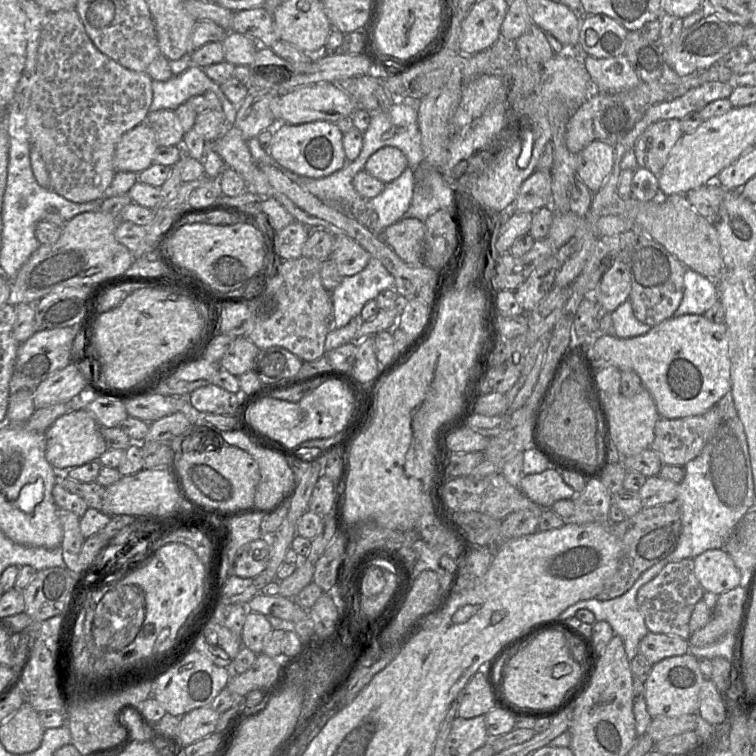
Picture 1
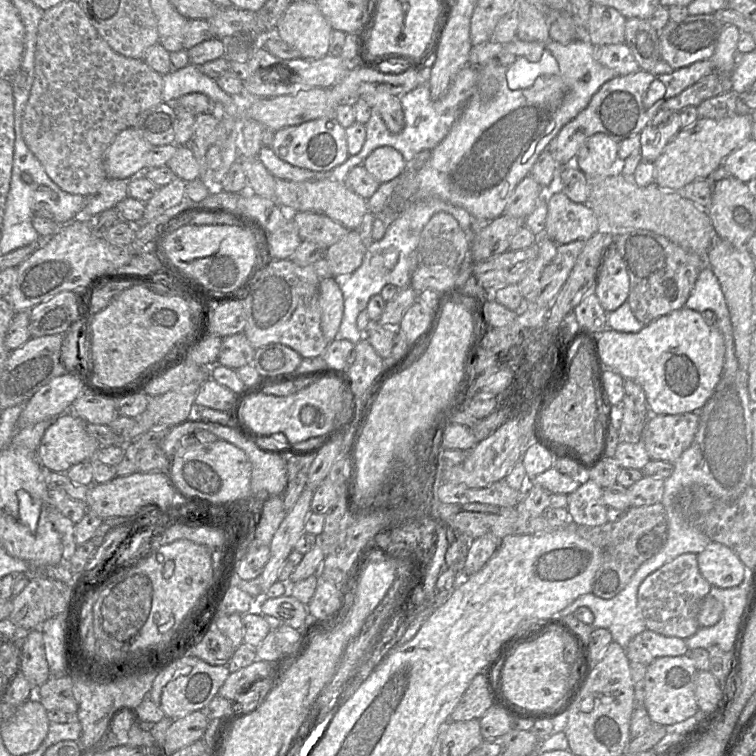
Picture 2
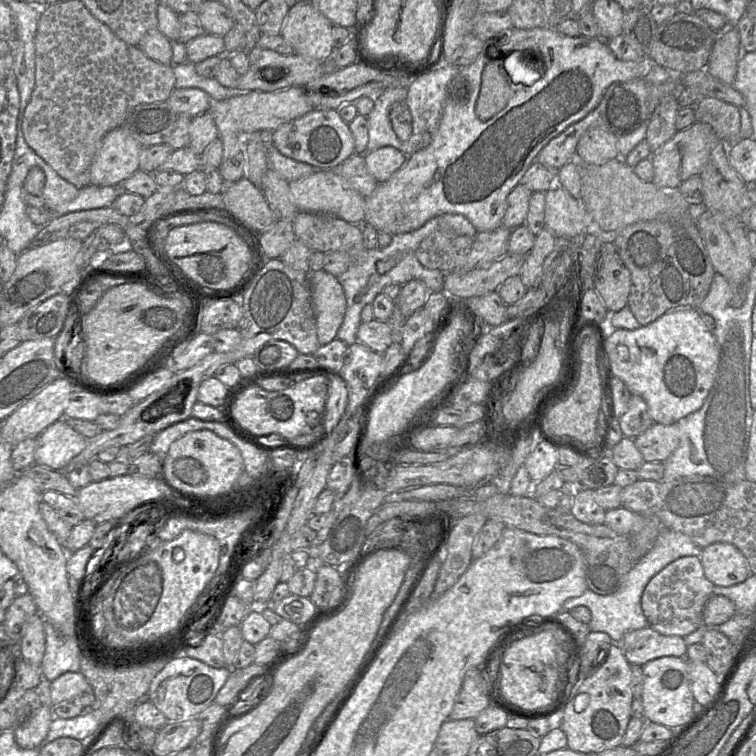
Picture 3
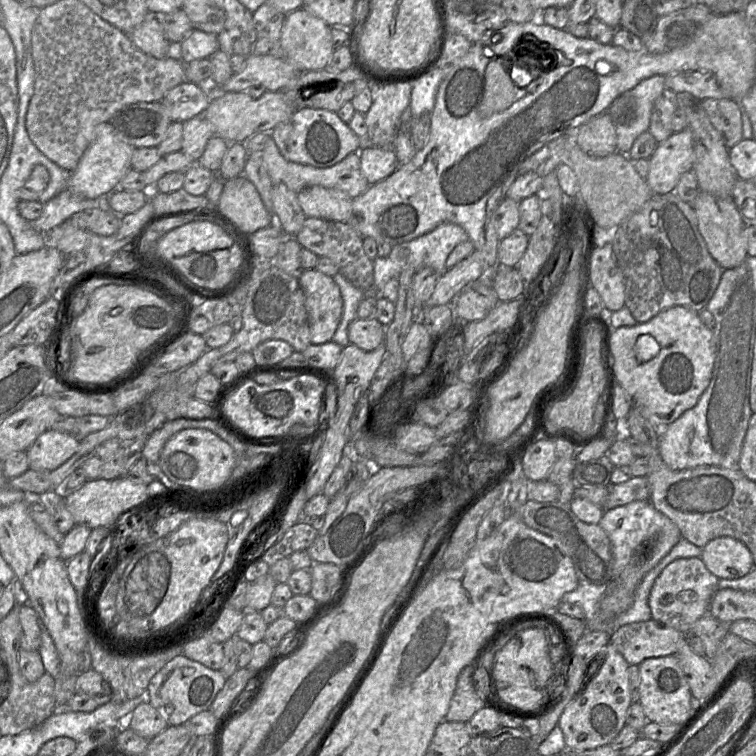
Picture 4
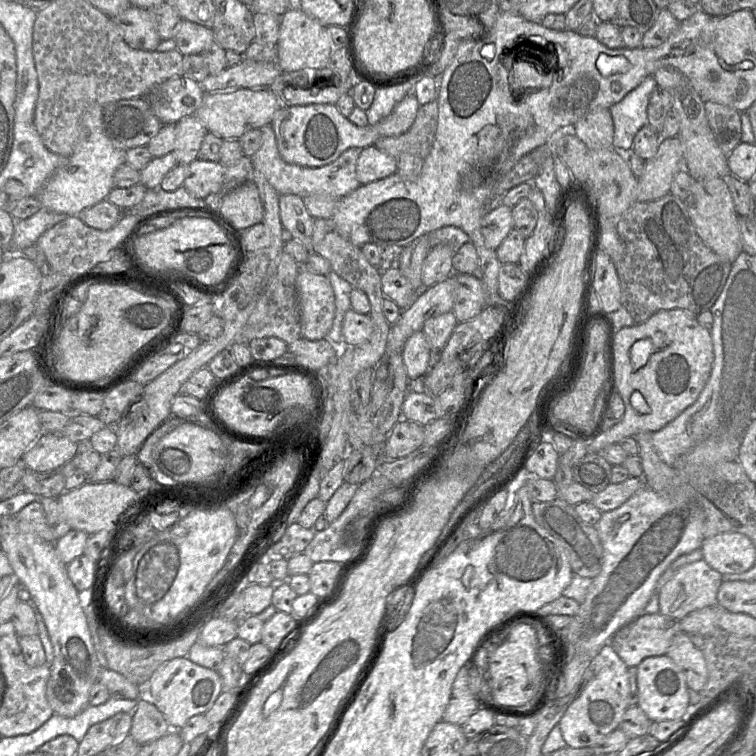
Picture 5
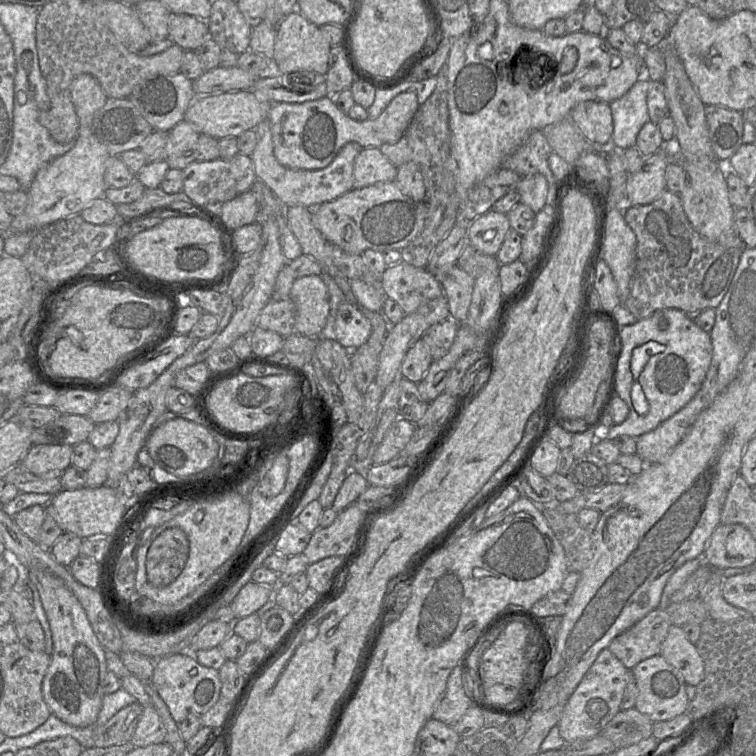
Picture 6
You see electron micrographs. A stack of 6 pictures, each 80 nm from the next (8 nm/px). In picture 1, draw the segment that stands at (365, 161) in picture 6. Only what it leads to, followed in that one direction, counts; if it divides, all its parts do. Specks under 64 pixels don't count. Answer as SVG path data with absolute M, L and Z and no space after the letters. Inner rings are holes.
M385 146L369 156L364 170L384 184L388 184L397 179L407 167L407 158L399 148Z

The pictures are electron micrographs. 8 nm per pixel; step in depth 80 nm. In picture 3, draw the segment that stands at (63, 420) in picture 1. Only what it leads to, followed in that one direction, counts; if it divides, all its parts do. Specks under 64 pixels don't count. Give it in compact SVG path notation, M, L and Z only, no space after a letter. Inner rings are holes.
M63 420L48 426L37 438L35 464L59 471L80 454L87 439Z

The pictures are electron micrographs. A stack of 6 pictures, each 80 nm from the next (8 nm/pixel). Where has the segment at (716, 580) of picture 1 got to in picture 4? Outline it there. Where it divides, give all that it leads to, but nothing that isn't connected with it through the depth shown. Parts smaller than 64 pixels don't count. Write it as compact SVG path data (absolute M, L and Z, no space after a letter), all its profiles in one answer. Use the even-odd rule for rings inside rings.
M730 536L710 540L702 548L700 558L718 579L738 579L754 567L753 557L747 546Z

